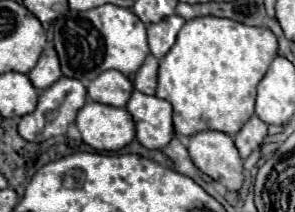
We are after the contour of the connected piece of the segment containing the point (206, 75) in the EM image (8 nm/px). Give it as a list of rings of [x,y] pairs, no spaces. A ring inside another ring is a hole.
[[[195,17],[179,31],[175,45],[159,63],[157,97],[173,105],[173,129],[193,137],[197,131],[237,135],[255,113],[255,87],[277,55],[277,39],[265,27],[249,27],[221,17]]]

